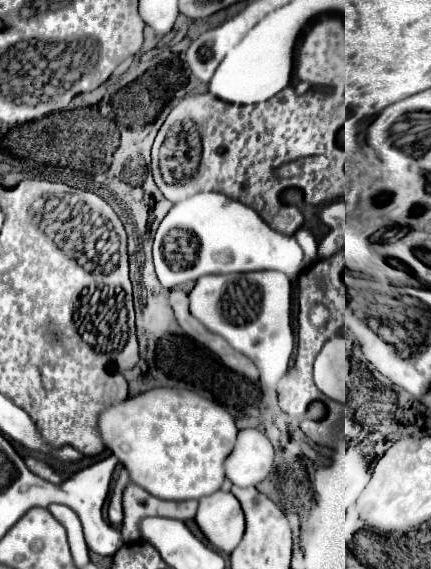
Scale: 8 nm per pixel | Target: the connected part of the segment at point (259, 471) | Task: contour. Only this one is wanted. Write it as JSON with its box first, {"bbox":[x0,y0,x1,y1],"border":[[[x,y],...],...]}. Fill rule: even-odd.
{"bbox":[225,430,273,488],"border":[[[241,430],[237,444],[225,460],[227,478],[241,488],[257,486],[273,470],[273,446],[269,438],[259,430]]]}

